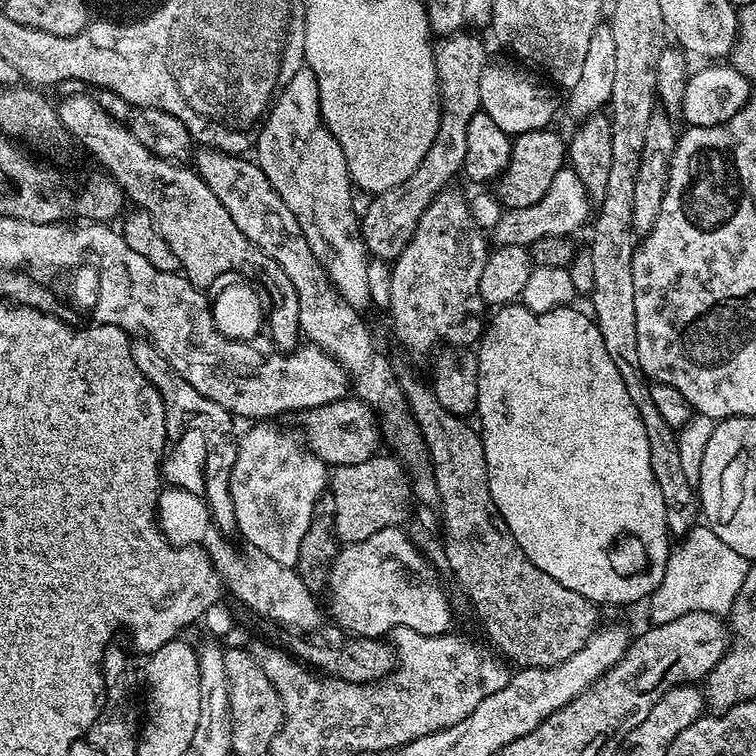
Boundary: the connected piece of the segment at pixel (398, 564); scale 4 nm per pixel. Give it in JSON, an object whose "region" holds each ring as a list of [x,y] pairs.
{"region":[[[400,526],[378,530],[378,534],[370,534],[370,538],[362,538],[362,542],[345,544],[337,551],[326,589],[328,608],[336,619],[333,620],[335,627],[343,628],[353,636],[373,638],[387,637],[398,626],[418,630],[418,634],[427,636],[442,636],[451,629],[448,627],[452,624],[452,604],[440,585],[440,576],[436,573],[439,571],[404,530]]]}

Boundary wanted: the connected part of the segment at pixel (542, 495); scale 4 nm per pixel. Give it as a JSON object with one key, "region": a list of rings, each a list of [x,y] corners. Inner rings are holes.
{"region":[[[520,302],[497,307],[496,317],[493,320],[491,317],[484,335],[478,341],[474,352],[478,368],[475,415],[480,416],[478,431],[486,450],[490,494],[494,498],[494,506],[498,506],[498,514],[502,514],[506,526],[510,526],[514,542],[522,546],[522,554],[526,554],[526,558],[530,558],[530,562],[534,562],[534,566],[538,566],[542,574],[550,574],[554,582],[562,582],[566,590],[582,594],[597,606],[632,604],[635,600],[644,602],[661,585],[672,549],[672,538],[666,526],[665,503],[657,479],[654,478],[653,467],[650,466],[646,428],[630,394],[626,394],[626,382],[622,382],[622,374],[618,374],[610,354],[606,354],[606,342],[602,342],[602,334],[595,319],[587,311],[579,312],[574,307],[560,307],[548,313],[534,313]]]}

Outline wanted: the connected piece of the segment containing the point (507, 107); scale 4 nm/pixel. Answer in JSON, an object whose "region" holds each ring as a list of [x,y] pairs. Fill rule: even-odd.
{"region":[[[489,62],[484,67],[482,70],[480,107],[483,112],[490,114],[492,121],[503,132],[507,132],[509,136],[515,138],[530,130],[547,128],[553,123],[551,120],[556,116],[556,96],[551,92],[553,89],[543,79],[540,79],[541,81],[535,80],[531,76],[533,73],[527,67],[516,62],[511,63]]]}

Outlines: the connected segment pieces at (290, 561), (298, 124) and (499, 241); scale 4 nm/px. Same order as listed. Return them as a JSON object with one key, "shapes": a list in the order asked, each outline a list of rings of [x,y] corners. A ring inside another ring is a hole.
{"shapes":[[[[256,422],[248,433],[239,437],[238,458],[234,458],[234,466],[230,470],[230,494],[234,498],[234,518],[236,532],[249,540],[251,547],[257,552],[266,554],[266,558],[274,558],[274,562],[282,562],[282,566],[295,568],[298,562],[298,550],[302,546],[302,537],[310,530],[310,518],[314,514],[314,506],[318,498],[325,495],[330,484],[329,465],[322,463],[313,452],[302,446],[299,439],[279,432],[272,422]]],[[[307,66],[300,68],[294,78],[284,87],[273,101],[263,128],[254,145],[256,163],[259,165],[271,186],[277,190],[279,197],[289,207],[290,212],[302,228],[302,234],[309,243],[310,250],[318,258],[327,272],[332,285],[338,290],[340,297],[357,310],[368,308],[370,301],[368,286],[368,266],[370,256],[360,233],[360,218],[355,214],[351,194],[354,185],[349,178],[346,158],[338,140],[330,134],[321,118],[320,95],[317,79]]],[[[565,166],[561,168],[559,176],[554,178],[550,190],[546,190],[541,201],[534,202],[534,206],[510,208],[504,212],[498,226],[490,230],[491,243],[496,246],[529,246],[547,235],[571,237],[584,223],[584,227],[589,223],[588,204],[590,205],[590,197],[586,186],[582,186],[582,178],[578,178],[572,167]]]]}

